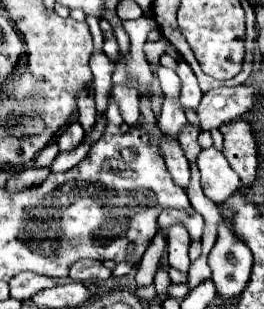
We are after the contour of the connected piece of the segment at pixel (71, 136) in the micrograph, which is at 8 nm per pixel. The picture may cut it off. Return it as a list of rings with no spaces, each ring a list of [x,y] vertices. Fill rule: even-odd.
[[[72,121],[62,133],[60,133],[60,137],[58,137],[58,145],[60,145],[60,151],[68,151],[68,149],[74,149],[76,145],[80,145],[82,143],[82,139],[84,139],[84,129],[82,129],[82,125],[78,123],[78,121]]]

